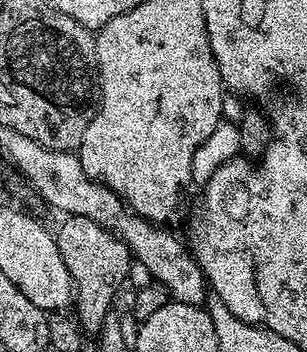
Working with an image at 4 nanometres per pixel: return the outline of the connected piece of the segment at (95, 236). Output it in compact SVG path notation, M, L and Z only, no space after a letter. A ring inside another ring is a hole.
M73 216L64 219L64 224L60 226L59 232L57 228L57 239L59 249L61 250L61 258L65 258L65 266L71 275L71 283L73 285L73 308L77 313L79 327L87 334L98 334L103 328L103 323L108 312L112 311L115 295L119 292L123 280L128 279L133 263L131 251L127 249L119 237L115 236L107 228L95 224L89 218L84 216Z

